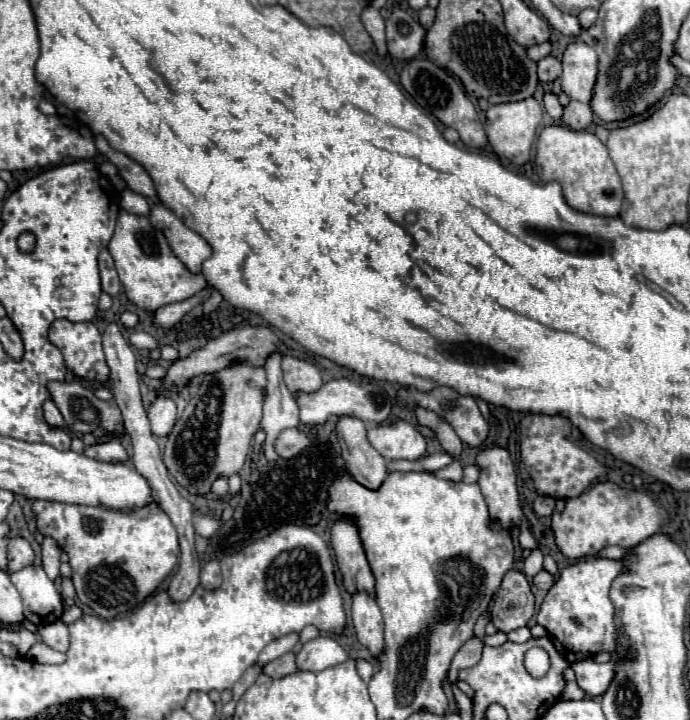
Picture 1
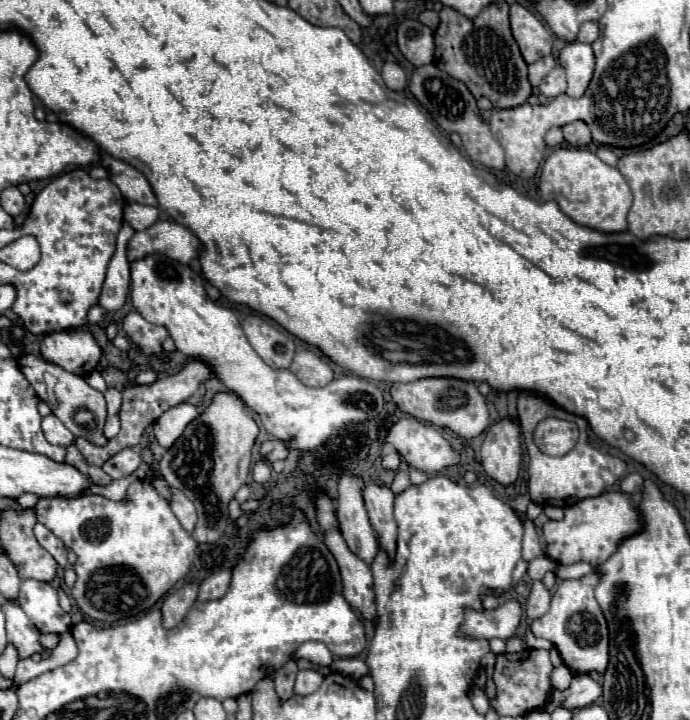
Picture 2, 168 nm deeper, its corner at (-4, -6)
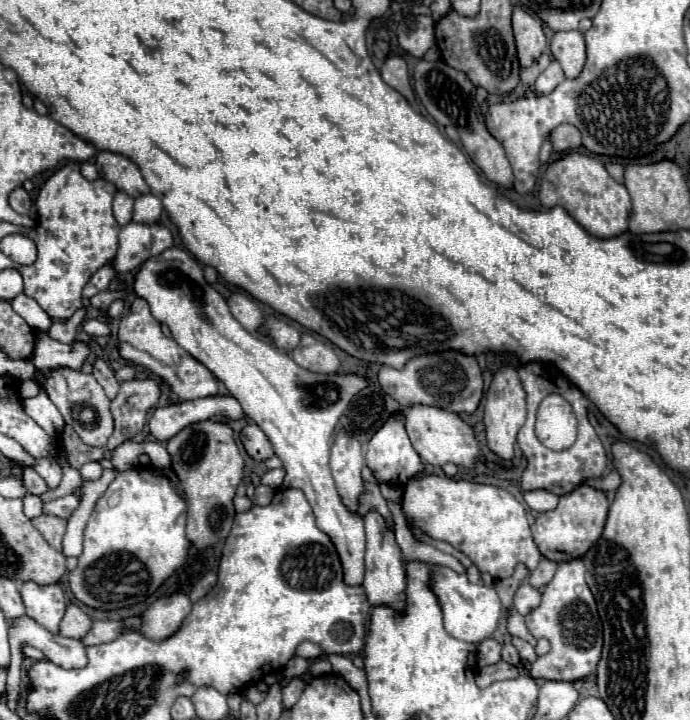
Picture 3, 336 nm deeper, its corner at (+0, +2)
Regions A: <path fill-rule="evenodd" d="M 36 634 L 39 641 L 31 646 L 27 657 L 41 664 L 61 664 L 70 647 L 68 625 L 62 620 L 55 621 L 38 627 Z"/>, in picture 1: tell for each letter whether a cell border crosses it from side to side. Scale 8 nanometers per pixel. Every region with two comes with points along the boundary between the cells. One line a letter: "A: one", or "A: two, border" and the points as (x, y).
A: two, border (39, 641), (59, 651), (63, 656)

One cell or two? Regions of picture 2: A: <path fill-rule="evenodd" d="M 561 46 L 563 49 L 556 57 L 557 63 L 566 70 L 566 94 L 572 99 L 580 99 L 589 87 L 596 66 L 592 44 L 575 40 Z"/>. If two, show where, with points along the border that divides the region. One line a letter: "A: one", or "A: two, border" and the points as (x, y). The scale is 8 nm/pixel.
A: one

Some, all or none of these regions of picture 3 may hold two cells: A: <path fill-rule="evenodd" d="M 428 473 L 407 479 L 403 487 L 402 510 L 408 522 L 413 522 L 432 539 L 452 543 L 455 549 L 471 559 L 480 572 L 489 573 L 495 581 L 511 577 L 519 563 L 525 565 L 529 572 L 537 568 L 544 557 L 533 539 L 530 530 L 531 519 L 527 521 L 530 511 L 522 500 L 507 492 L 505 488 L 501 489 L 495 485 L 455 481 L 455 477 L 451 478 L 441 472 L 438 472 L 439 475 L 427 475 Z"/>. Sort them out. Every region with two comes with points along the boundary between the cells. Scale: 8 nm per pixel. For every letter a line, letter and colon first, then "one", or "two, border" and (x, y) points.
A: one

